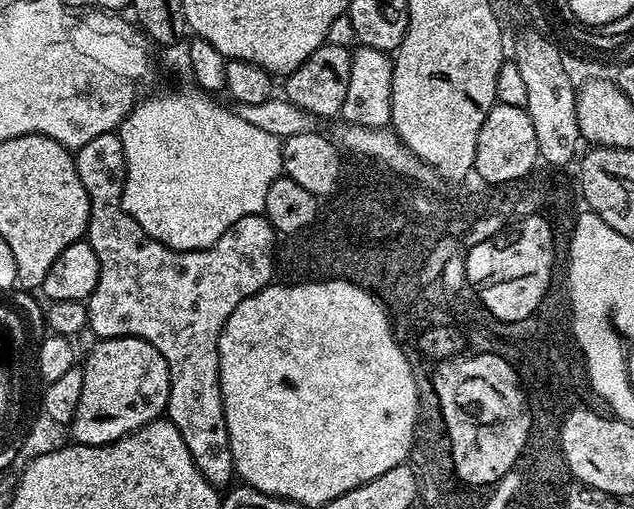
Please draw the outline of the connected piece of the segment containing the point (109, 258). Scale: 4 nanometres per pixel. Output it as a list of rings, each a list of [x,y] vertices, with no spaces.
[[[109,131],[100,137],[92,137],[88,145],[77,148],[74,164],[80,173],[80,181],[84,181],[84,193],[88,193],[90,202],[85,238],[100,261],[100,281],[96,281],[96,289],[88,300],[89,330],[94,330],[99,340],[120,339],[124,335],[143,339],[162,354],[170,370],[170,396],[165,418],[176,425],[180,437],[184,437],[184,445],[188,445],[188,453],[192,453],[192,461],[196,469],[200,469],[204,481],[216,489],[229,488],[236,476],[222,404],[218,342],[232,309],[236,309],[240,301],[257,295],[266,281],[270,255],[274,251],[274,227],[262,213],[240,217],[240,221],[236,221],[236,225],[227,229],[210,247],[202,251],[174,251],[147,237],[144,229],[140,229],[134,218],[122,208],[126,158],[118,134]]]

